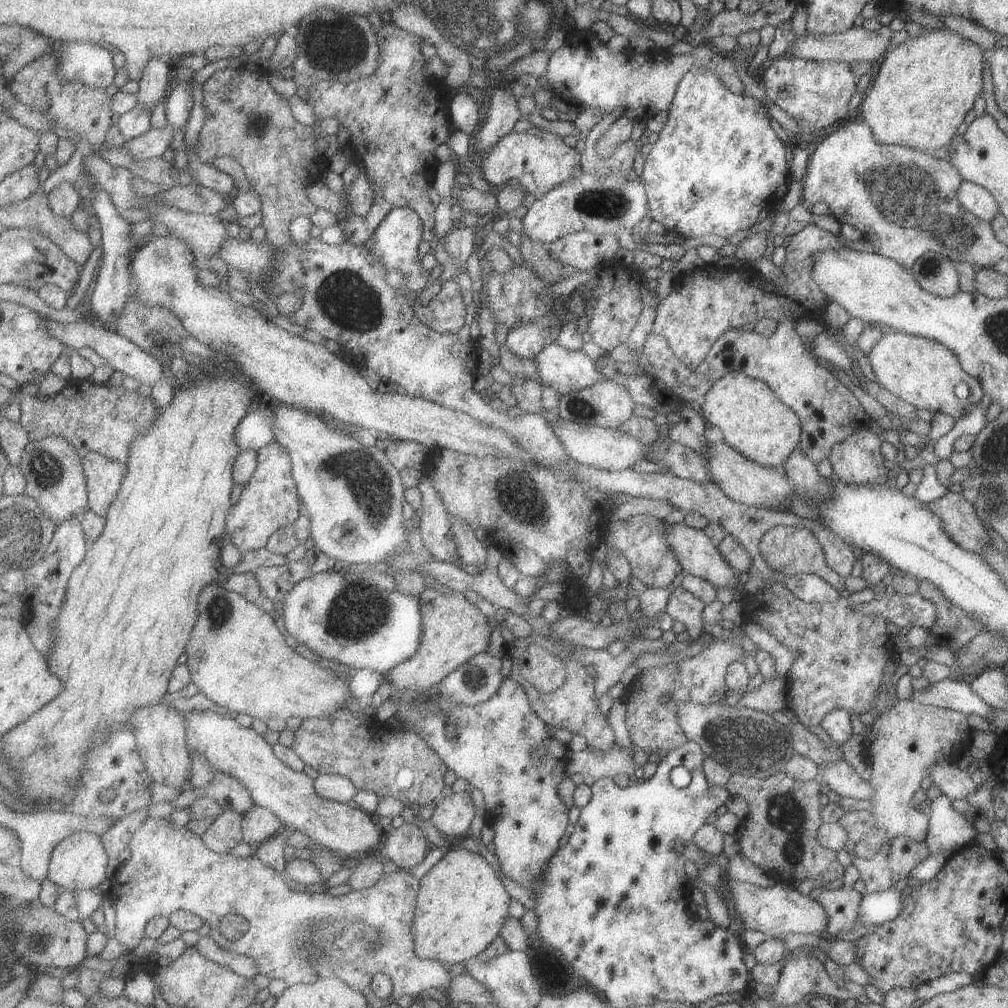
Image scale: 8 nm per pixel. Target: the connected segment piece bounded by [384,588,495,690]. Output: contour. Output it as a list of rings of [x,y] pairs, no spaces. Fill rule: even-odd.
[[[429,588],[421,599],[425,620],[422,648],[412,658],[384,674],[394,689],[408,690],[415,687],[424,690],[435,687],[474,656],[478,656],[478,653],[489,652],[493,643],[495,630],[490,624],[490,618],[480,610],[480,606],[476,606],[476,602],[472,604],[465,593],[454,594]]]

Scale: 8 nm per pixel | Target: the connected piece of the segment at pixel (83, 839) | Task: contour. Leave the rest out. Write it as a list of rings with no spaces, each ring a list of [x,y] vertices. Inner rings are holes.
[[[90,831],[75,832],[55,848],[49,878],[60,889],[94,890],[108,880],[108,864],[110,864],[110,854],[102,836]]]

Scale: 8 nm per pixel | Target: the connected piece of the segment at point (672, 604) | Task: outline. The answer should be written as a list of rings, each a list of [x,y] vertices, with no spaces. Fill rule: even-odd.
[[[682,586],[674,588],[668,598],[665,608],[675,622],[682,622],[688,627],[688,634],[692,639],[700,638],[703,632],[704,620],[702,620],[705,604],[691,592],[684,590]]]

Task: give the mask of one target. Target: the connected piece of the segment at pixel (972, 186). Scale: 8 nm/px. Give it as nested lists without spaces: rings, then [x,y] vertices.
[[[962,181],[958,192],[958,202],[976,215],[980,220],[992,222],[996,214],[1000,214],[1000,208],[992,192],[982,185],[970,181]]]

